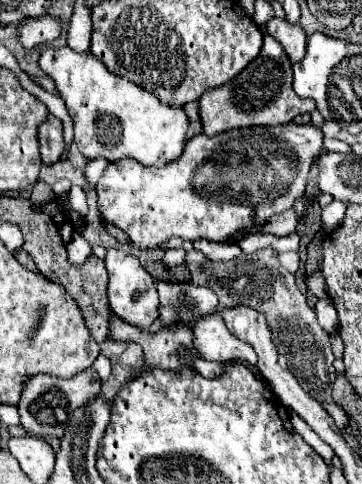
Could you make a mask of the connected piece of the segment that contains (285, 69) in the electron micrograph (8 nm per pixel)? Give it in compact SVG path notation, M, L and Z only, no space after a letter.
M264 24L260 26L260 32L264 36L264 44L256 60L252 60L234 80L206 90L198 100L204 134L214 136L224 130L244 126L280 126L292 122L298 114L310 114L316 110L314 100L300 98L292 90L292 62L288 60L288 54L284 54L284 48L280 48L280 44L276 44L276 40L264 32Z

